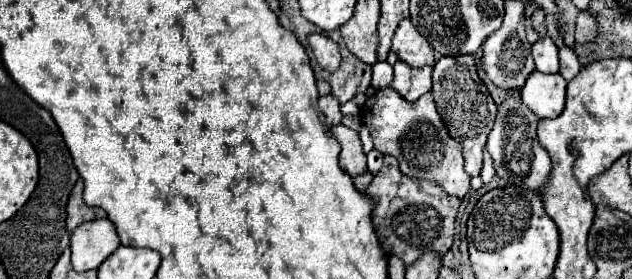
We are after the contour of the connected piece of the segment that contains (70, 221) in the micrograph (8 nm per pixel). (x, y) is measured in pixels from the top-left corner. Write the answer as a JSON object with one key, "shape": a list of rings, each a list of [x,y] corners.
{"shape":[[[79,180],[71,194],[69,194],[69,202],[67,202],[67,230],[75,230],[75,226],[89,222],[89,220],[97,220],[97,218],[105,218],[105,212],[99,208],[91,208],[83,202],[83,180]]]}

